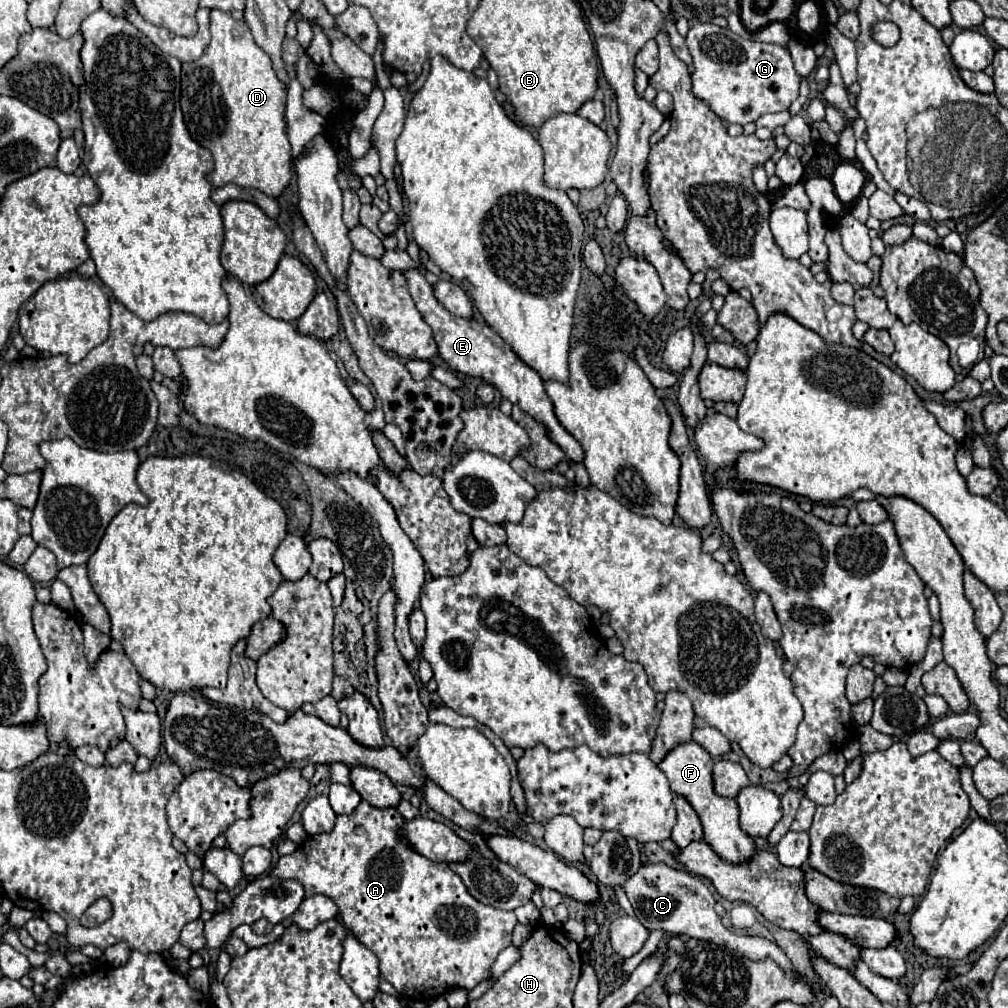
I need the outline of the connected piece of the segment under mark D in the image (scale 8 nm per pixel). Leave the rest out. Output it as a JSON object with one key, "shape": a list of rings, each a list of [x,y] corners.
{"shape":[[[214,9],[210,13],[210,33],[212,41],[206,53],[198,61],[182,65],[180,95],[184,121],[192,139],[206,147],[214,157],[216,169],[208,175],[208,181],[214,187],[234,183],[240,187],[254,187],[270,197],[278,197],[284,193],[292,179],[292,147],[286,137],[284,121],[286,83],[278,79],[270,57],[254,43],[254,37],[244,21],[236,21],[230,13]]]}

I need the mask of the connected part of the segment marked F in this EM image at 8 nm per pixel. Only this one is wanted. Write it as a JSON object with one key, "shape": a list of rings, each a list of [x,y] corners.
{"shape":[[[688,741],[688,743],[674,747],[658,767],[668,777],[670,789],[678,795],[684,795],[688,799],[688,803],[694,807],[694,811],[698,813],[702,827],[704,827],[702,839],[712,847],[712,851],[716,855],[720,855],[722,859],[726,859],[726,863],[746,863],[746,861],[754,859],[756,843],[748,833],[744,833],[740,829],[740,823],[738,823],[740,815],[738,815],[736,799],[720,797],[714,791],[712,765],[714,765],[714,759],[710,757],[710,753],[704,751],[696,741]]]}

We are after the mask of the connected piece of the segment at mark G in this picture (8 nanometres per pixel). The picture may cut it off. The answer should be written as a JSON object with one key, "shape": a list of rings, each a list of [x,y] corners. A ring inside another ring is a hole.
{"shape":[[[710,21],[694,23],[686,35],[686,45],[692,55],[692,93],[694,97],[708,103],[708,107],[724,121],[728,123],[740,123],[746,125],[750,121],[756,121],[764,113],[778,113],[788,111],[790,103],[798,97],[800,89],[800,75],[794,71],[792,59],[788,49],[772,43],[760,43],[744,39],[730,29],[718,27]]]}

